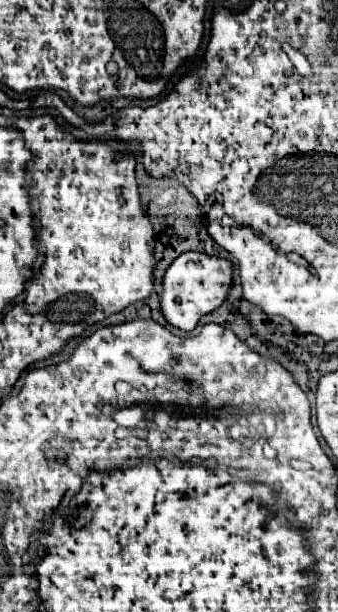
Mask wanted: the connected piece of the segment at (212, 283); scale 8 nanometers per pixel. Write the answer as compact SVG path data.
M185 252L175 258L163 278L163 296L161 312L175 328L191 332L199 318L217 310L231 288L233 282L233 264L219 256L209 256L203 252Z

